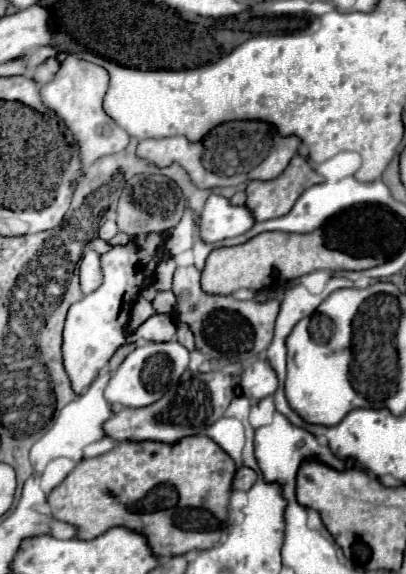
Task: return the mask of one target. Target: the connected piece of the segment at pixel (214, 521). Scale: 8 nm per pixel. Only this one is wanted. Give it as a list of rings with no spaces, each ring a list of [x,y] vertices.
[[[186,436],[176,444],[126,440],[102,456],[80,460],[62,484],[50,492],[48,504],[56,520],[78,526],[78,538],[82,540],[92,540],[114,526],[126,526],[146,536],[154,556],[170,558],[190,550],[206,550],[220,542],[228,528],[234,474],[236,462],[208,436]]]

